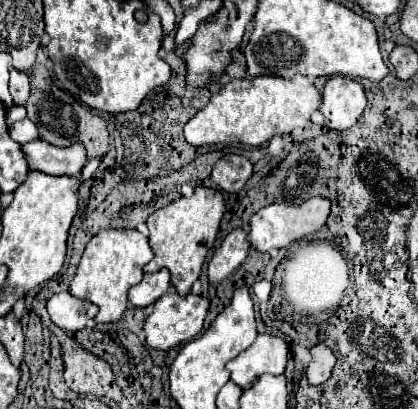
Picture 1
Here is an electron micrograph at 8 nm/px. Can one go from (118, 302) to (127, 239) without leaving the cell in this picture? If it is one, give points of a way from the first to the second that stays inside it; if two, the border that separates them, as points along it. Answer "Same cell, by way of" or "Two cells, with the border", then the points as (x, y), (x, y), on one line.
Same cell, by way of (125, 271)

